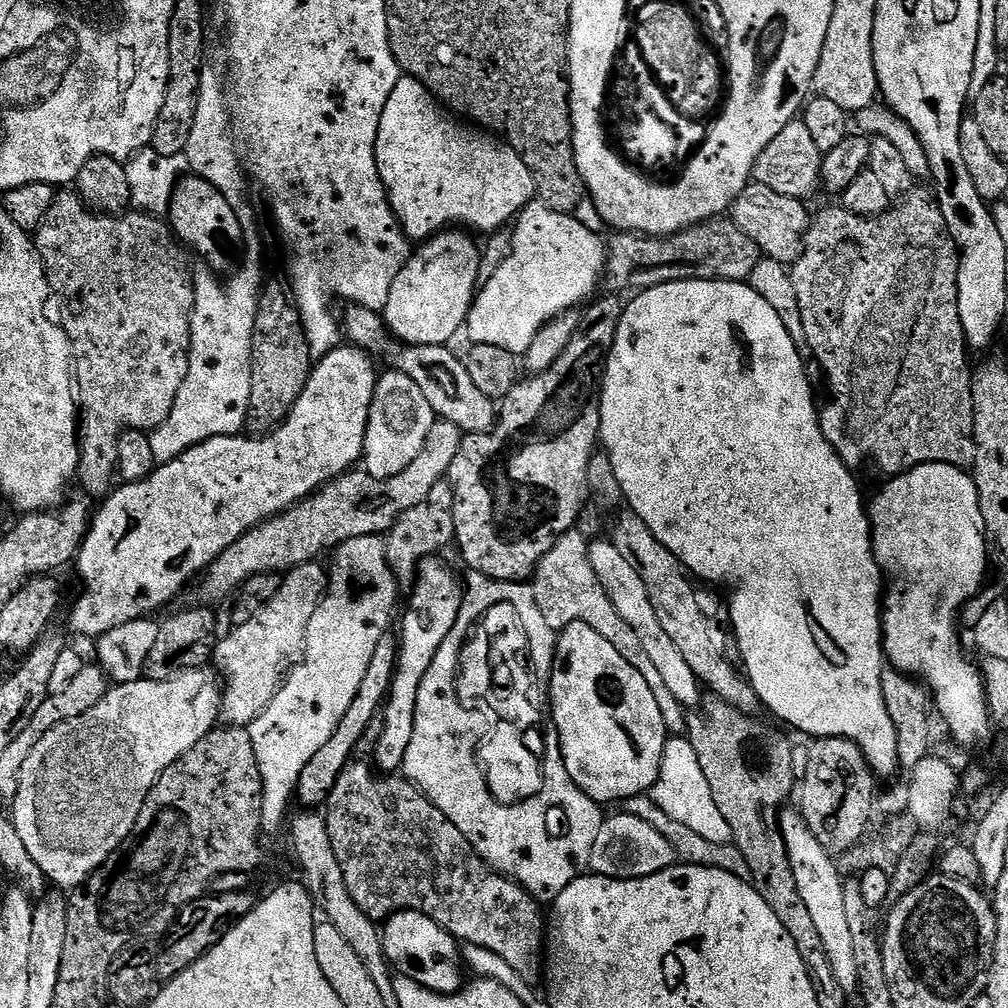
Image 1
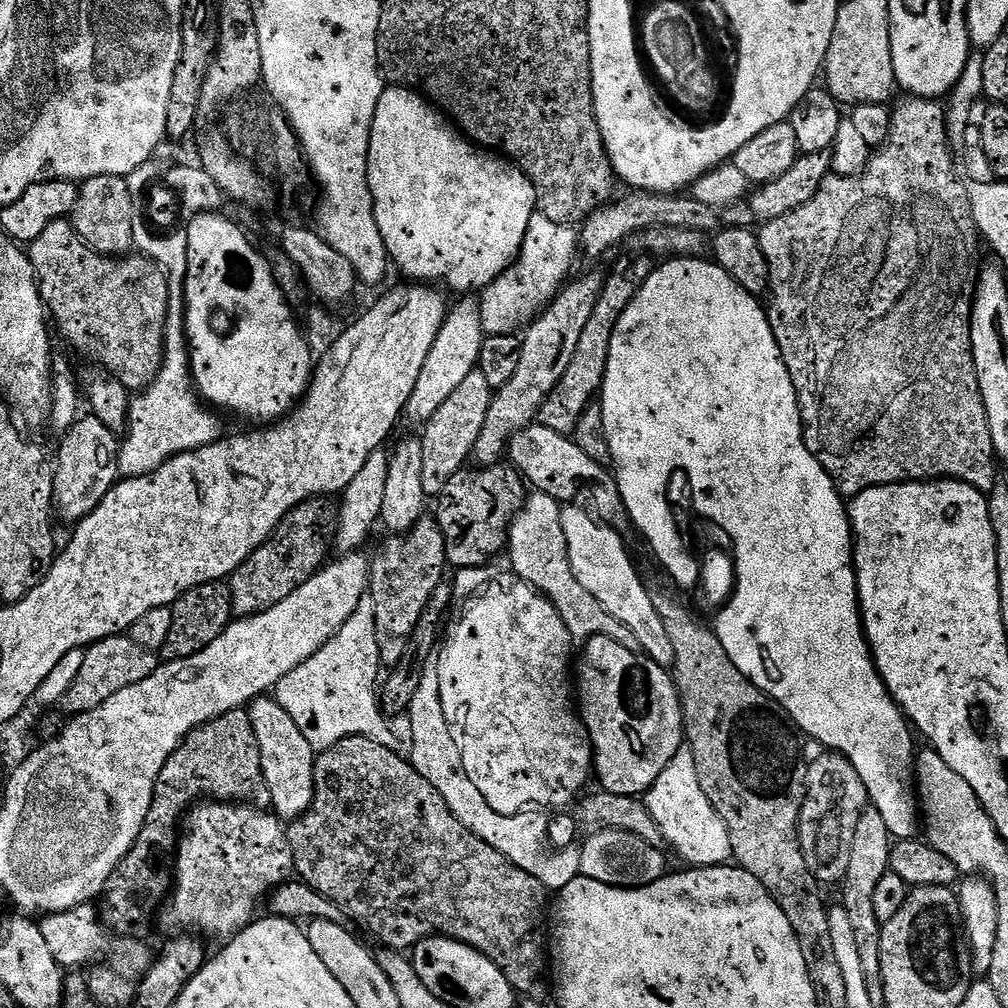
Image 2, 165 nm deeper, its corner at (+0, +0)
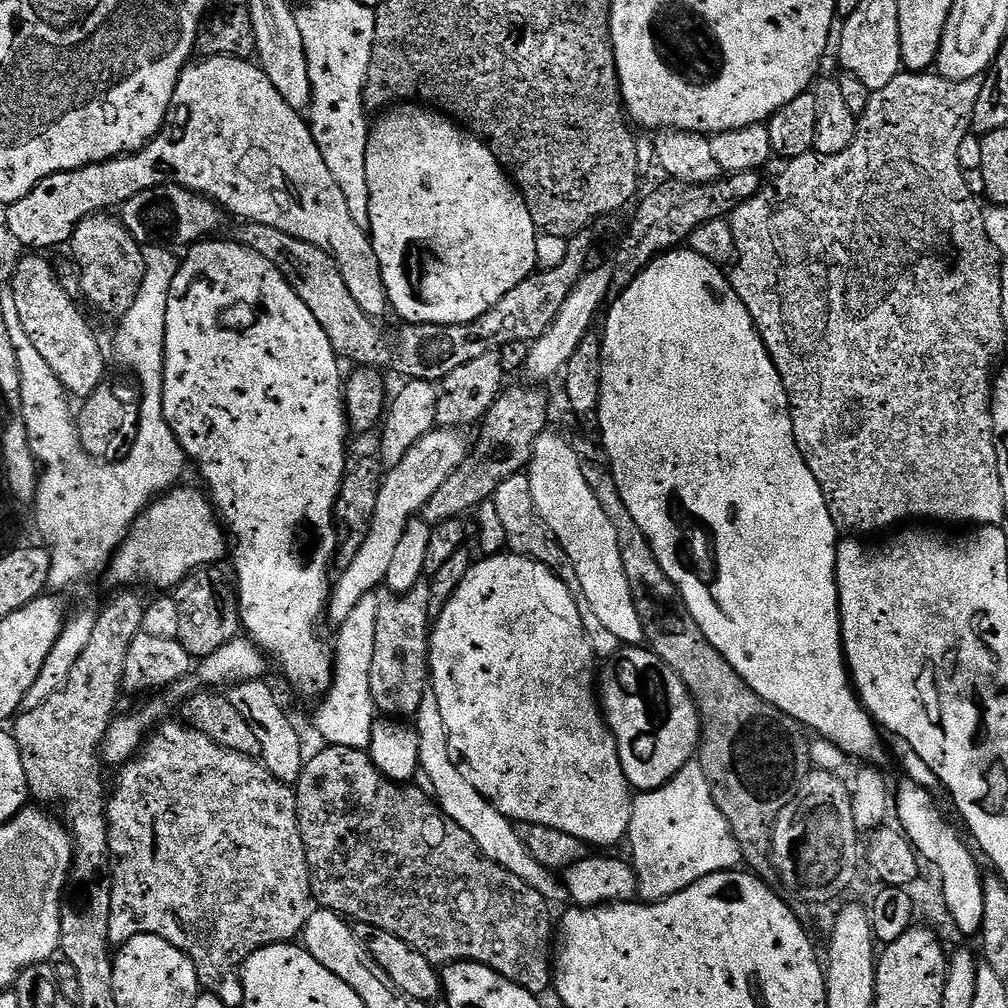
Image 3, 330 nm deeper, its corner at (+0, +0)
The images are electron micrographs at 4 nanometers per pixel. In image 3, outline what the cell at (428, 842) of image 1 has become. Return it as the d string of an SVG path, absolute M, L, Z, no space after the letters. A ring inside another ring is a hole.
M324 746L321 752L310 755L303 761L300 778L294 785L296 794L296 817L300 823L300 833L304 843L304 853L308 859L308 877L312 883L312 899L321 909L329 912L339 912L341 916L352 922L378 926L394 938L402 938L406 946L418 950L422 958L437 966L447 966L457 960L473 960L475 964L486 966L498 974L502 974L510 982L522 986L528 992L544 994L549 991L554 976L550 971L550 960L544 957L544 935L548 932L548 920L544 917L544 896L532 884L527 884L520 876L515 876L508 868L495 864L491 855L480 851L480 847L458 826L458 822L451 820L444 813L443 808L427 791L411 788L408 782L397 782L386 779L372 762L367 751L358 748L338 748Z

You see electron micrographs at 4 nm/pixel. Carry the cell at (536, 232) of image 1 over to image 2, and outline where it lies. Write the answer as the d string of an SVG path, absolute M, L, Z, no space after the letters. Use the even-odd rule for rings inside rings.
M539 212L532 215L530 224L527 226L527 234L523 239L523 244L516 259L506 266L508 268L504 272L501 271L497 275L494 283L491 283L490 286L481 291L480 317L482 318L485 335L511 335L518 330L516 328L524 318L527 317L526 319L529 319L536 311L547 305L567 281L574 254L577 255L578 252L578 245L579 237L577 231L571 225L553 222Z

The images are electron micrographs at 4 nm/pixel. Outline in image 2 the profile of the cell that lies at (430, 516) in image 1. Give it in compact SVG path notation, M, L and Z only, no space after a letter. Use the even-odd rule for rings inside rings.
M422 518L411 530L403 534L392 534L389 540L381 546L370 560L370 595L374 602L374 626L376 627L376 641L381 665L391 670L400 664L402 654L406 650L406 642L410 634L414 634L414 626L418 626L418 618L426 610L430 602L430 594L445 579L444 568L448 564L444 535L434 518Z

